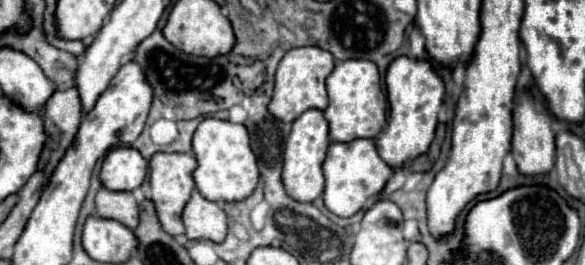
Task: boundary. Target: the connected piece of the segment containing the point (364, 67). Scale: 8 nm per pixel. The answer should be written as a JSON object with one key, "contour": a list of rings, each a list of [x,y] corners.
{"contour":[[[345,60],[327,76],[329,106],[323,110],[329,122],[331,142],[351,142],[357,138],[375,138],[387,120],[387,98],[379,86],[379,70],[369,60]]]}

